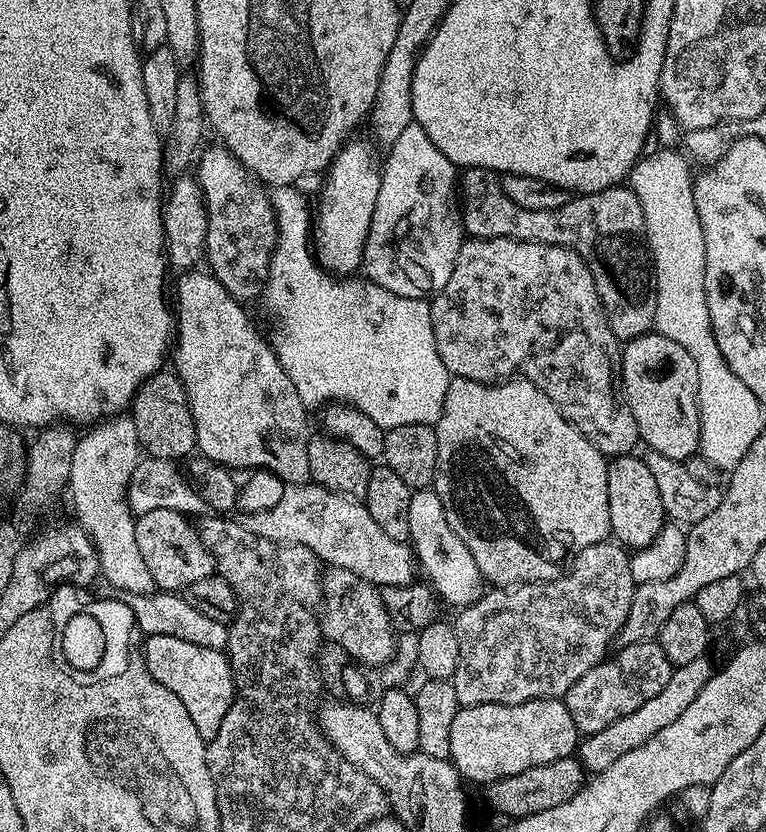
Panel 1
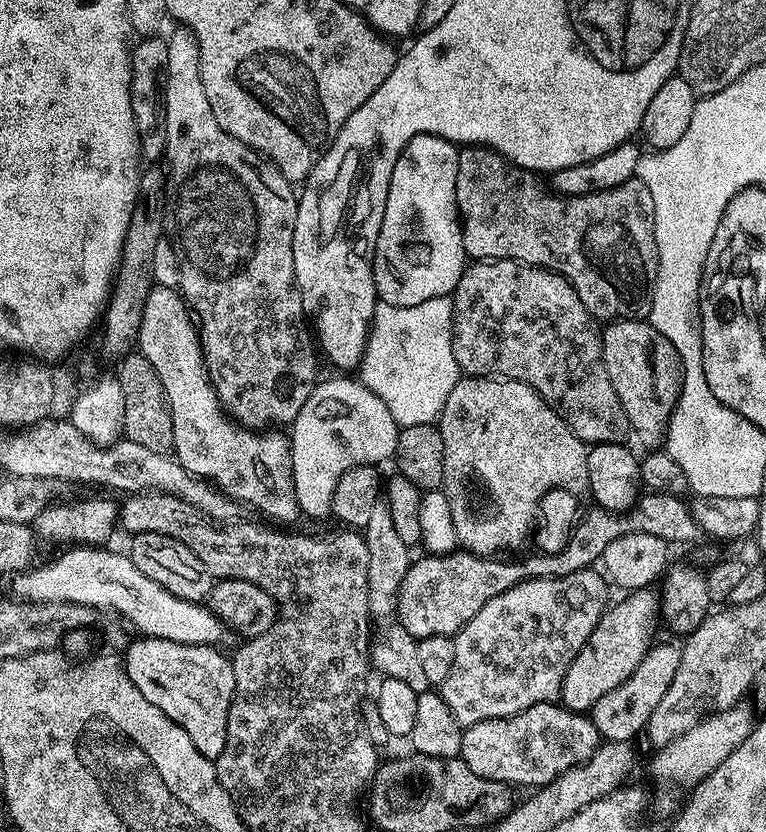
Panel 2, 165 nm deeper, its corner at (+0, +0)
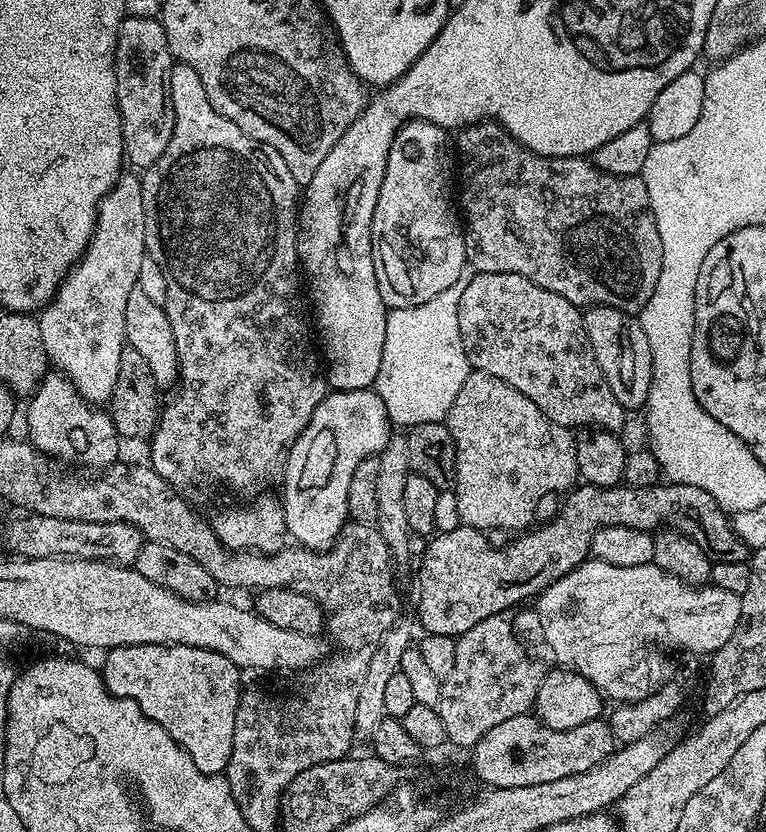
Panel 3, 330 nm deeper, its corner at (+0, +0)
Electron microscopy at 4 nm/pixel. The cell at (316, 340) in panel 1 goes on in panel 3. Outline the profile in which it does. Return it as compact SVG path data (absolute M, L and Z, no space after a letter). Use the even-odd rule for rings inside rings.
M466 266L458 282L442 290L442 294L430 298L430 302L417 308L393 308L389 311L386 318L386 346L382 350L382 366L378 370L375 387L388 408L388 418L393 425L447 421L450 406L454 406L454 398L458 398L458 390L462 390L462 382L466 382L470 371L468 355L462 346L462 334L458 330L458 306L462 290L470 286L473 275L473 269Z

